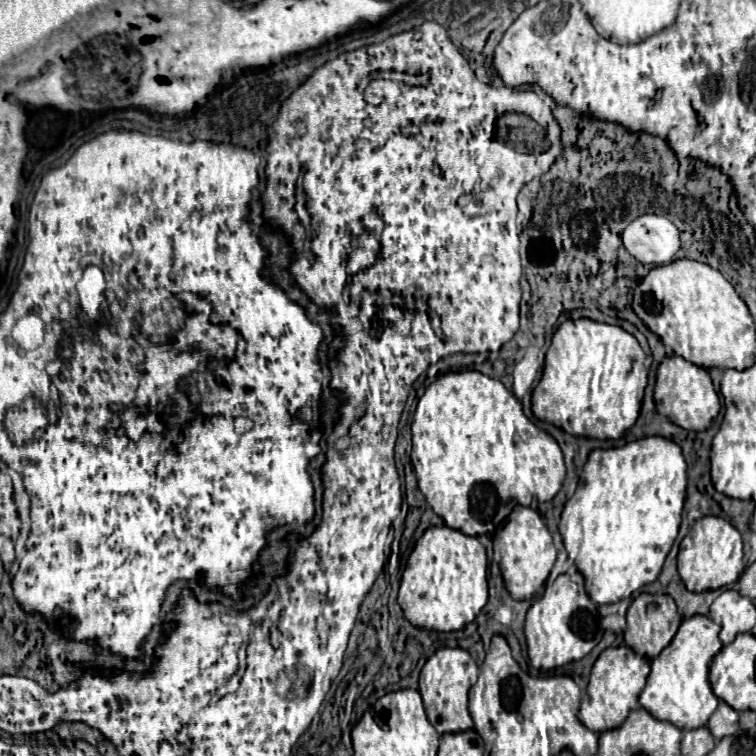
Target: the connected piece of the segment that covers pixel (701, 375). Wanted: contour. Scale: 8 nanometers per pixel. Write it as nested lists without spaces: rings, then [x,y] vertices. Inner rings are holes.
[[[678,355],[666,357],[660,363],[658,375],[656,375],[654,401],[656,401],[656,411],[662,417],[668,417],[672,423],[690,431],[706,431],[712,419],[720,413],[720,399],[718,399],[718,393],[714,391],[708,371],[702,367],[696,367],[694,363]]]

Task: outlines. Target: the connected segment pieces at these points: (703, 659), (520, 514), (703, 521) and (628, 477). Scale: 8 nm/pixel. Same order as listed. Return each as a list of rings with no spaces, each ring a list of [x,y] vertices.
[[[694,615],[682,621],[670,645],[658,657],[654,657],[646,687],[640,693],[640,705],[648,709],[648,713],[660,721],[676,725],[682,731],[706,725],[718,707],[718,697],[712,693],[708,681],[710,661],[722,649],[718,633],[720,625],[716,625],[708,615]]]
[[[516,505],[506,525],[495,532],[493,552],[492,562],[500,566],[505,587],[516,601],[532,599],[532,595],[544,586],[556,561],[556,547],[552,543],[552,535],[548,533],[540,513],[522,505]]]
[[[700,517],[684,537],[678,553],[678,573],[688,591],[710,591],[736,583],[744,571],[742,535],[722,517]]]
[[[642,437],[622,447],[594,449],[590,453],[584,465],[584,481],[564,505],[558,529],[570,559],[574,559],[578,571],[586,579],[586,589],[594,603],[616,603],[658,579],[682,521],[688,483],[686,469],[688,465],[682,449],[666,437]]]

